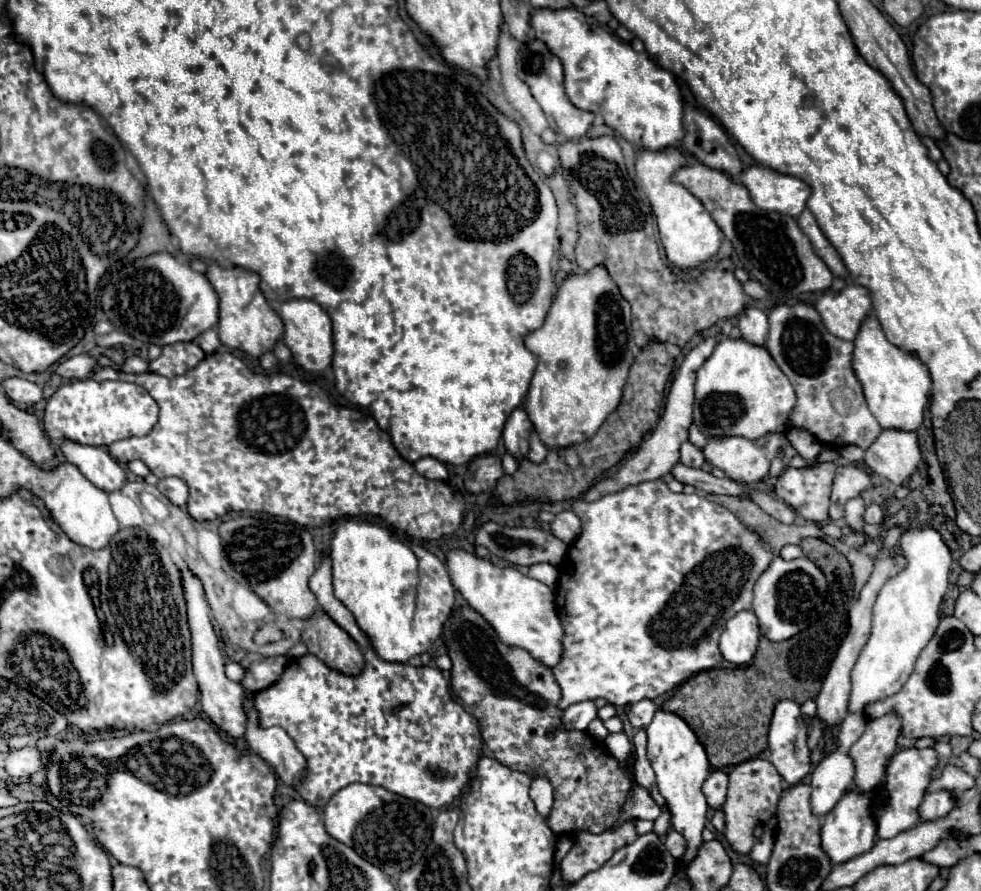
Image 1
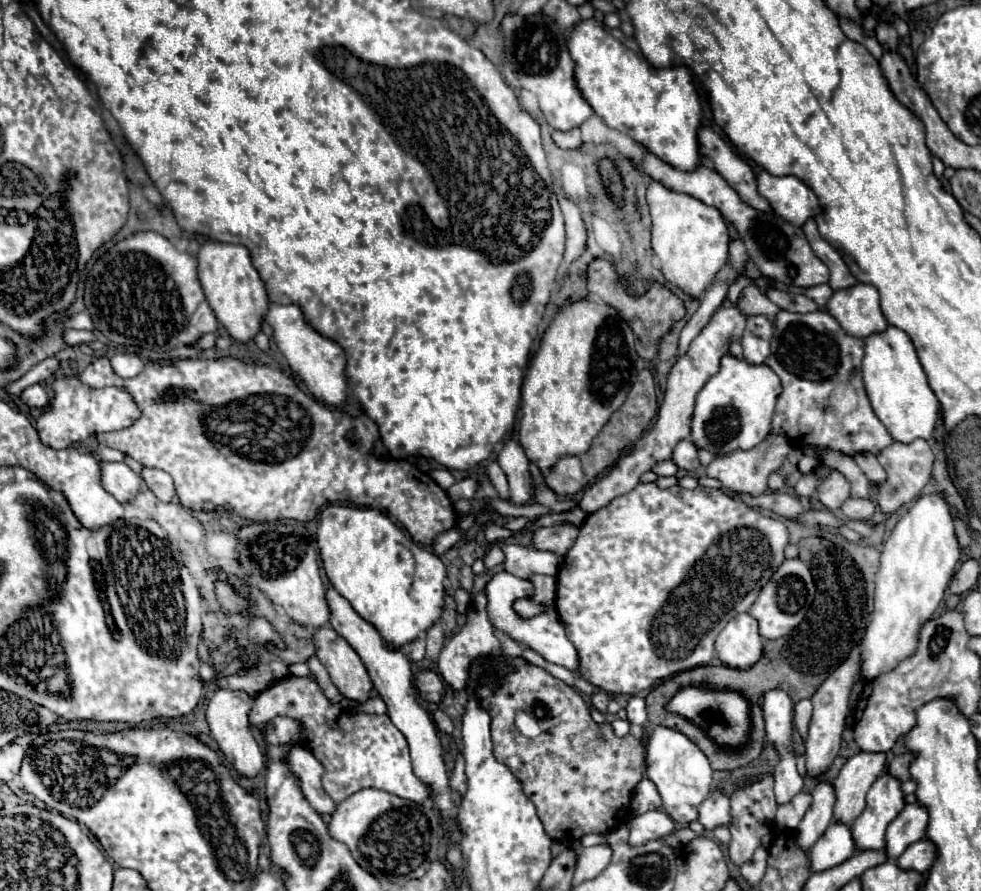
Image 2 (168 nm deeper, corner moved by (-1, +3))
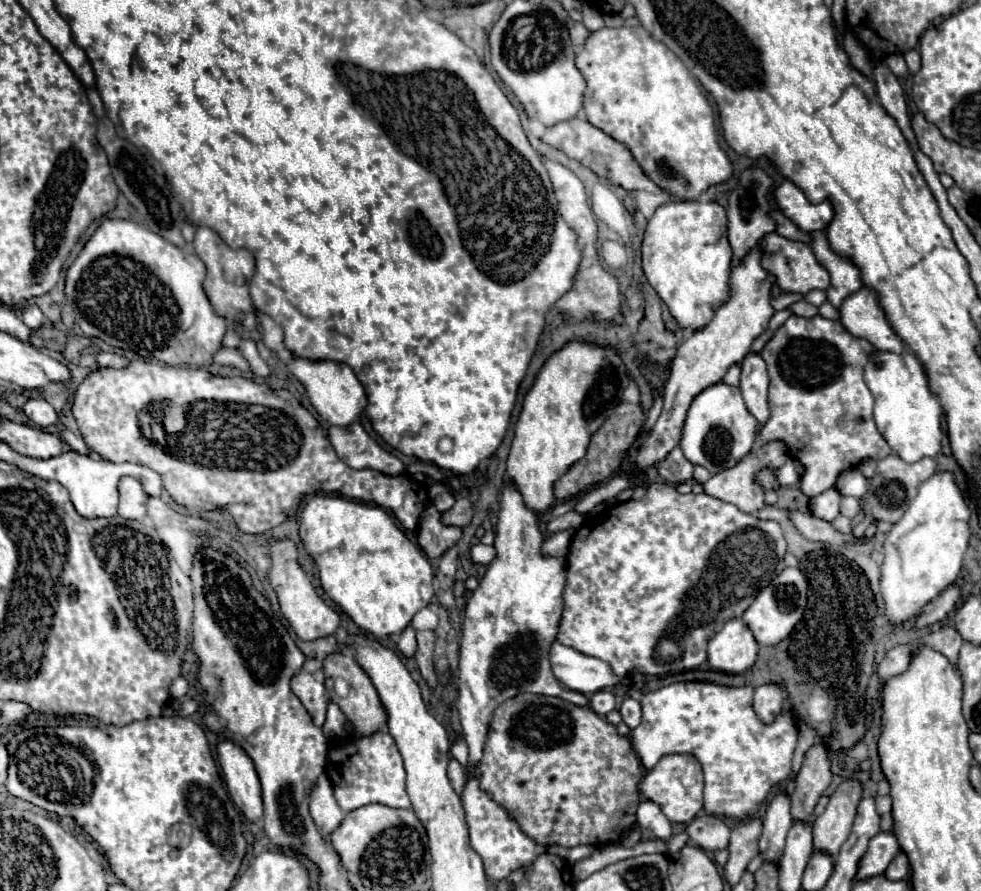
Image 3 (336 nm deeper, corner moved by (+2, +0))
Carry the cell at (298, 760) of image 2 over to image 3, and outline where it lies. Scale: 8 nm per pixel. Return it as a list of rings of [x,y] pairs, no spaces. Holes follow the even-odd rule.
[[[323,774],[317,780],[315,792],[311,792],[311,818],[315,826],[319,828],[321,836],[327,838],[333,830],[337,830],[345,818],[345,812],[337,806],[337,800],[333,796],[333,784],[327,774]]]

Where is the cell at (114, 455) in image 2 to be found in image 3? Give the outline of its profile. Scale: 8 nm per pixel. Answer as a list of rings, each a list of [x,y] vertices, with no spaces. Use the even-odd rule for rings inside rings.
[[[61,430],[61,432],[55,432],[63,442],[67,442],[69,444],[69,448],[71,450],[75,450],[75,452],[79,452],[79,454],[87,454],[87,446],[83,444],[83,436],[81,434],[77,434],[77,432],[73,432],[73,430]]]

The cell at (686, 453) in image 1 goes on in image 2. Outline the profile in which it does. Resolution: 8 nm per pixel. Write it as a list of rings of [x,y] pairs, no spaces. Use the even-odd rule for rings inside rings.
[[[688,439],[680,441],[680,443],[674,447],[672,461],[674,461],[680,469],[686,469],[686,471],[694,471],[696,467],[700,467],[696,445],[694,445],[692,441],[688,441]]]

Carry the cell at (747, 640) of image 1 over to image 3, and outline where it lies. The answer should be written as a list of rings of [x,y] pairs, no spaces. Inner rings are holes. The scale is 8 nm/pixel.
[[[741,618],[729,620],[721,632],[709,640],[709,664],[713,670],[727,674],[743,674],[753,666],[759,644]]]

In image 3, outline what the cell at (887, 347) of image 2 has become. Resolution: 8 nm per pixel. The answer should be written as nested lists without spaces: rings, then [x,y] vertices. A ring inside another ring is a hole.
[[[877,352],[865,368],[865,382],[875,398],[877,430],[891,450],[909,464],[925,456],[935,458],[941,452],[943,440],[943,408],[935,392],[929,388],[929,378],[921,360],[911,352],[903,352],[903,356],[895,356],[893,352]]]

